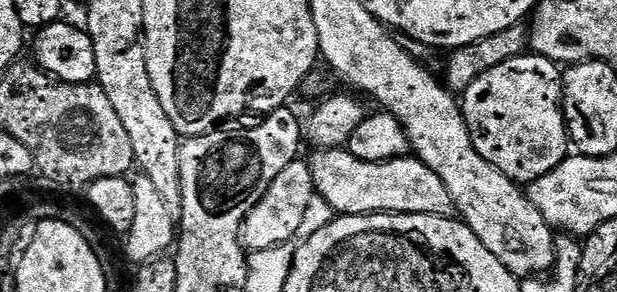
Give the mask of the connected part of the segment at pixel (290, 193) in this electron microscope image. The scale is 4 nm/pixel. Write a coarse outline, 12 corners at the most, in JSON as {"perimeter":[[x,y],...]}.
{"perimeter":[[308,160],[287,163],[241,224],[249,253],[290,244],[314,195]]}

